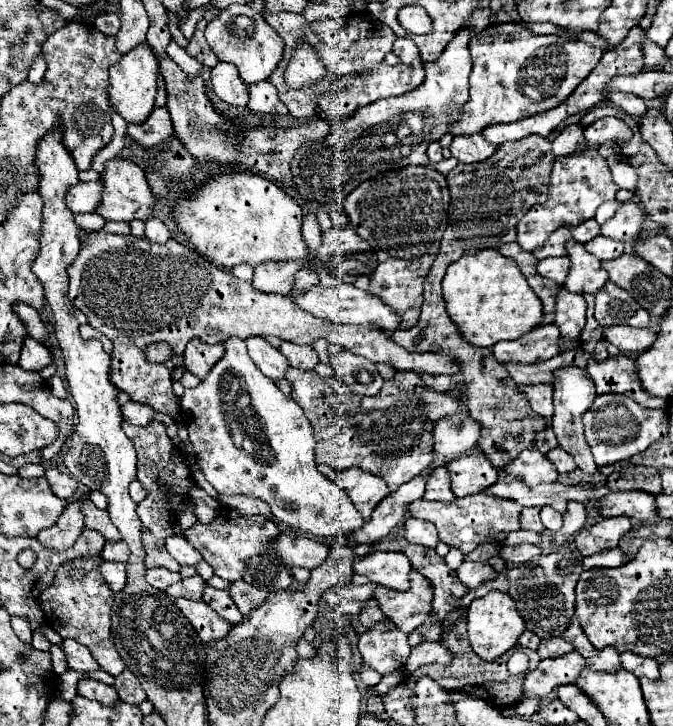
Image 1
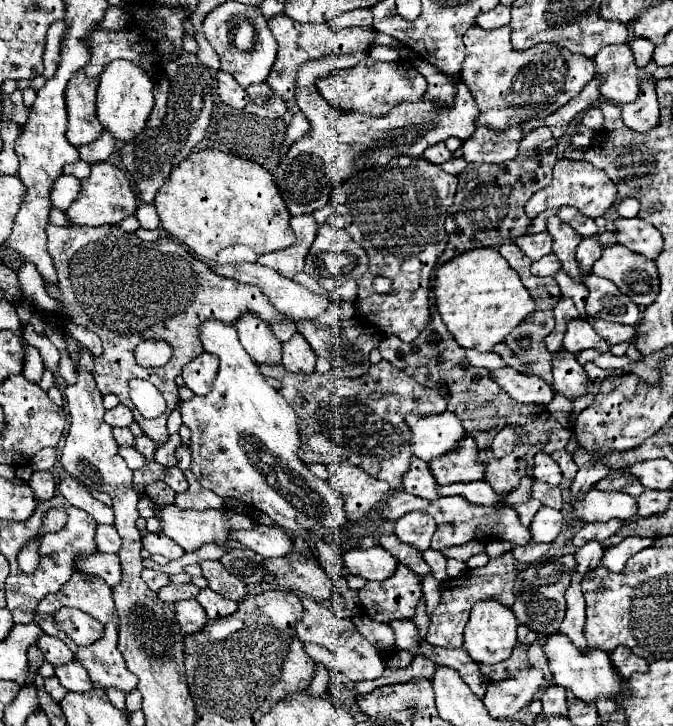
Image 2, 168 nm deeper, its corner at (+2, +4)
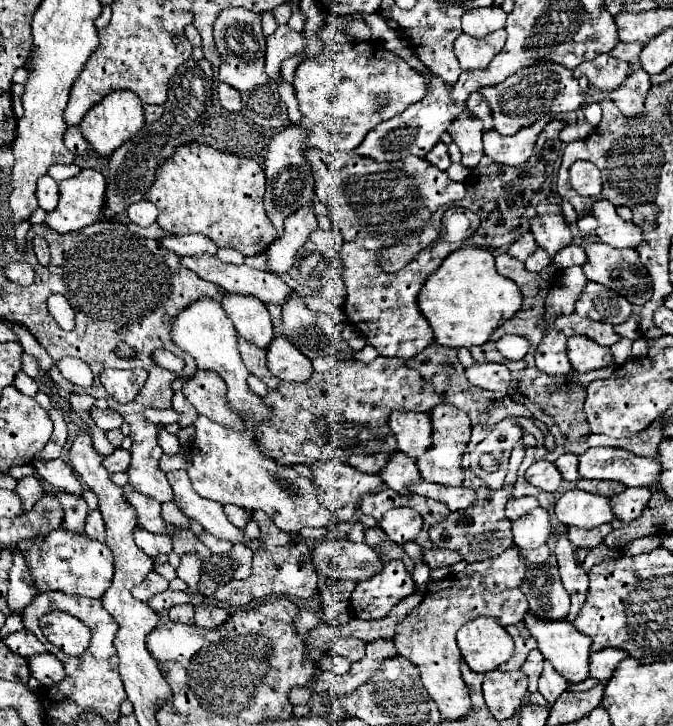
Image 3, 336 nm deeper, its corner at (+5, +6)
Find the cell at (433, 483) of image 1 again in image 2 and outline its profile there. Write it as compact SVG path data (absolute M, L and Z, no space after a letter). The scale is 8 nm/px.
M412 457L410 469L402 479L402 487L406 493L424 497L428 501L434 501L438 497L438 485L428 469L428 463L422 459L416 459L416 457Z

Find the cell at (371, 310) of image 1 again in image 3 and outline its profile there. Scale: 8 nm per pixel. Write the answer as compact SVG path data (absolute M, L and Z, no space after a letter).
M195 255L195 257L181 257L181 265L185 265L187 269L191 269L193 273L197 273L201 279L217 283L219 287L223 287L229 293L239 293L239 295L251 295L257 297L261 303L269 305L285 305L285 301L293 295L293 289L289 289L287 283L281 281L281 277L277 277L271 271L261 271L249 265L233 265L233 263L223 263L219 261L215 255Z

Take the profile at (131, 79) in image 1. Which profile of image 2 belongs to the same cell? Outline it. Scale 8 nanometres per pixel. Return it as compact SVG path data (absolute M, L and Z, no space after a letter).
M118 59L106 65L100 77L96 99L96 117L104 131L112 133L116 141L132 141L146 127L152 107L154 107L152 81L136 63Z

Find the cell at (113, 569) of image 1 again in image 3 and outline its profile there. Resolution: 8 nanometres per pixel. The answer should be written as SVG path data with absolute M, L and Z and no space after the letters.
M65 529L51 531L43 541L25 541L19 545L25 551L27 563L33 571L39 591L65 591L69 595L81 597L101 597L113 581L113 555L105 543L93 541L87 535L67 533Z

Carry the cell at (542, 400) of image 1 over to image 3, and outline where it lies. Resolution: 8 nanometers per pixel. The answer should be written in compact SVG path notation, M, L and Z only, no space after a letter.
M475 363L467 367L465 373L469 375L469 381L481 389L501 391L501 393L507 393L509 389L511 373L501 363Z

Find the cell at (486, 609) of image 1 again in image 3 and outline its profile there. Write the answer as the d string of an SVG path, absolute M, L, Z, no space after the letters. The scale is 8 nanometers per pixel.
M477 617L465 623L457 631L457 643L461 657L477 673L493 671L513 653L511 635L493 617Z

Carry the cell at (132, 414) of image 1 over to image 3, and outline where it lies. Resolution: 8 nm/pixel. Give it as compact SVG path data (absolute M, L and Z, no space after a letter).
M93 407L93 409L89 409L89 413L91 413L95 425L101 427L103 431L119 429L119 427L123 425L123 417L121 417L121 413L113 411L113 409L97 409L97 407Z

